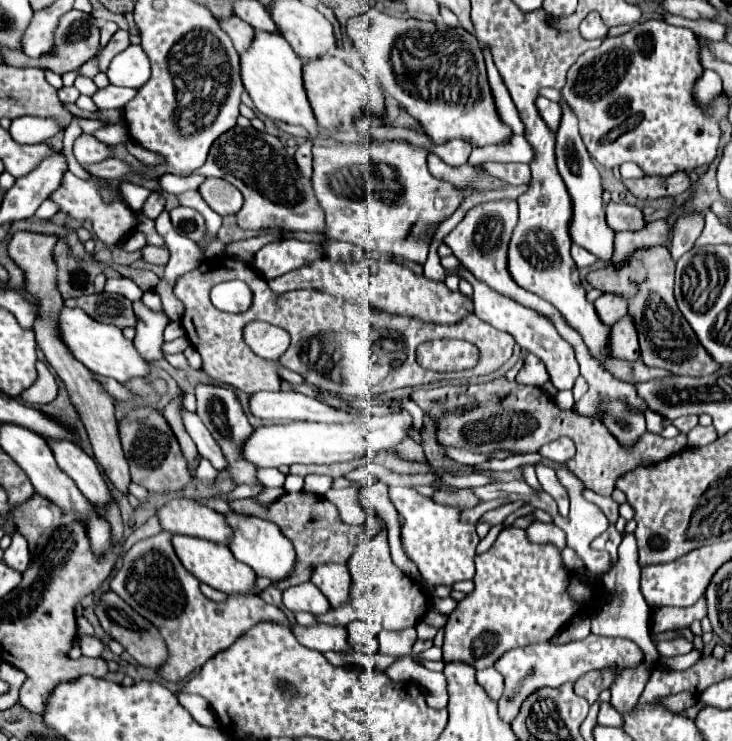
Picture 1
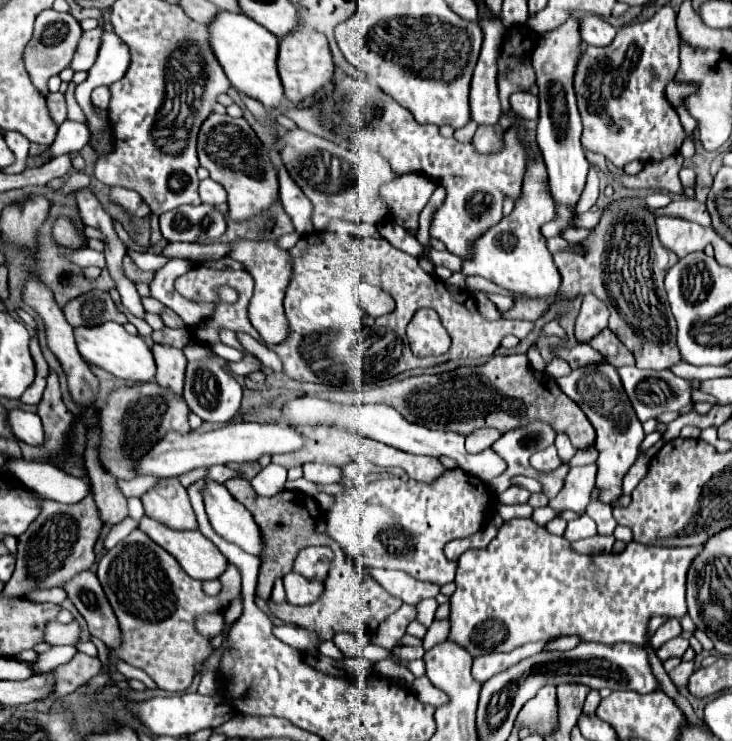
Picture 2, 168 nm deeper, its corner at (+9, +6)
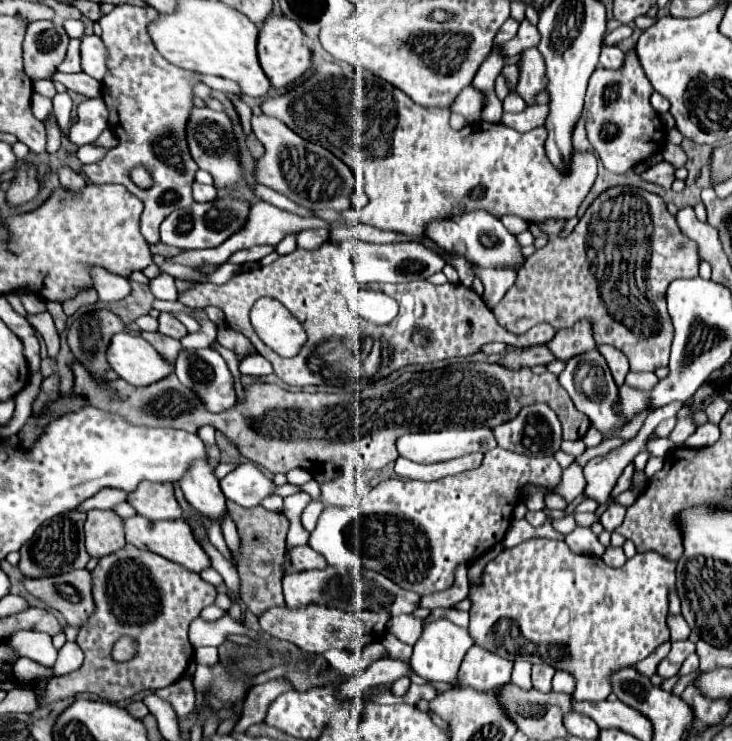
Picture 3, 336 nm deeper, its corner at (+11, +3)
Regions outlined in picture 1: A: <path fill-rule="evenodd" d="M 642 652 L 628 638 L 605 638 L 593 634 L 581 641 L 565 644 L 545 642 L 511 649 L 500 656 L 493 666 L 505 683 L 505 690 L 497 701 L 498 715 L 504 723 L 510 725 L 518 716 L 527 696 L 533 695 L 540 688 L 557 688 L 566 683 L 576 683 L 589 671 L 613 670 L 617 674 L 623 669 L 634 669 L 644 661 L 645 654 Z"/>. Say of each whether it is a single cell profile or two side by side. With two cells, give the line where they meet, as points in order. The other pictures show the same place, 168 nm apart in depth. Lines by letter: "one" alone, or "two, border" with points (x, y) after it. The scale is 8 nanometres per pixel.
A: one

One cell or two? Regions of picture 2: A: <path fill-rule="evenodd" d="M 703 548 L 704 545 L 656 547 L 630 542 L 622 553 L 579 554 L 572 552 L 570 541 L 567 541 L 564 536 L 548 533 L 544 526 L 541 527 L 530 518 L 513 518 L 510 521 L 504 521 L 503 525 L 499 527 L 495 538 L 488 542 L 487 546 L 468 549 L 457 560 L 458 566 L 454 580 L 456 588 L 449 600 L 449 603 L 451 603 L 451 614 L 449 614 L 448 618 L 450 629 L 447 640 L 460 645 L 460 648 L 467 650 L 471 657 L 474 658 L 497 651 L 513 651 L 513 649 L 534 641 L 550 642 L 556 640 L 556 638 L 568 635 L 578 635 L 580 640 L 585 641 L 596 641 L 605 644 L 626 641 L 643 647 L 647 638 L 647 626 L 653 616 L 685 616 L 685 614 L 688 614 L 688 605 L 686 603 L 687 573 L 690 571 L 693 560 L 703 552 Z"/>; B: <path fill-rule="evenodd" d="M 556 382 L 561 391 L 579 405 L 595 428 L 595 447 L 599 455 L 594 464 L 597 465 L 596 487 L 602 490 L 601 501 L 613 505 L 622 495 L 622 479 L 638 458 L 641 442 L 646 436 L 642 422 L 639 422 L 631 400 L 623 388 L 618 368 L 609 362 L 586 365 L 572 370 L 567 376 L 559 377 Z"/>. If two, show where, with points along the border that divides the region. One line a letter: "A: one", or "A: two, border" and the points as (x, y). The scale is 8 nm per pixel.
A: one
B: one

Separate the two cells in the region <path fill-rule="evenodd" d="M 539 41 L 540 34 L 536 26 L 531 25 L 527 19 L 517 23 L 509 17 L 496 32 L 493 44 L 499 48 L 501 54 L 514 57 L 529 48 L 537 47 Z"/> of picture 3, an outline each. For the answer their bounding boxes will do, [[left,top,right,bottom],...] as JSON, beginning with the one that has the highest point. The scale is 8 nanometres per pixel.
[[493,18,520,47],[499,20,540,57]]

